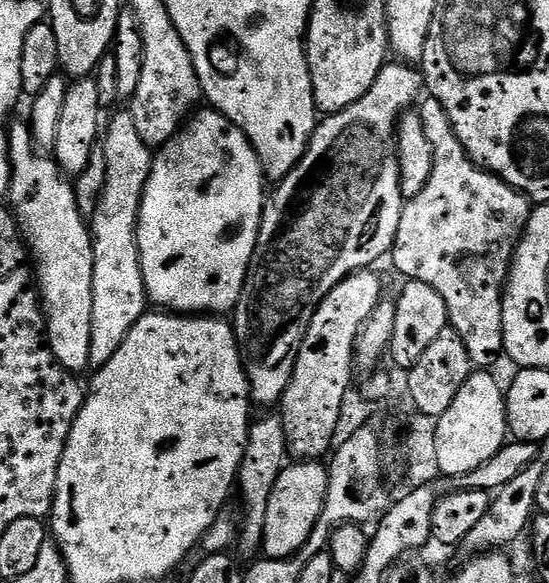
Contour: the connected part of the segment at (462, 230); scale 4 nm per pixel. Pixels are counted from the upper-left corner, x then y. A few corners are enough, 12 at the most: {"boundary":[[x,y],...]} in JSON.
{"boundary":[[417,106],[428,187],[392,250],[471,366],[503,360],[502,294],[532,202]]}

